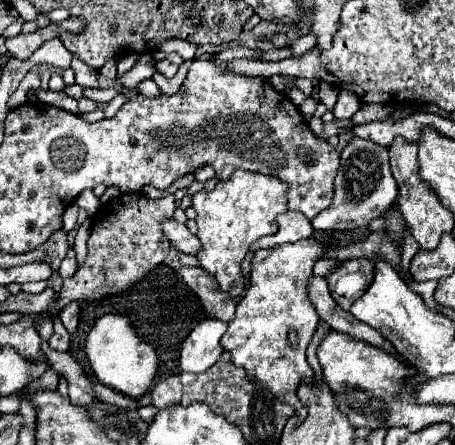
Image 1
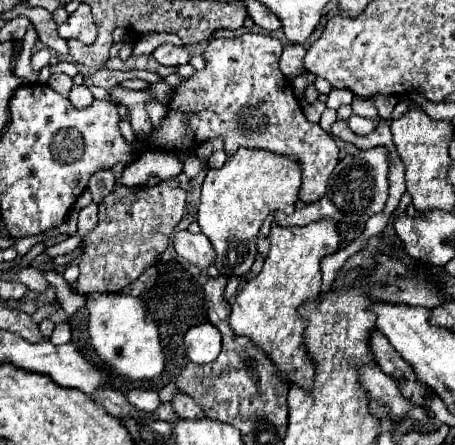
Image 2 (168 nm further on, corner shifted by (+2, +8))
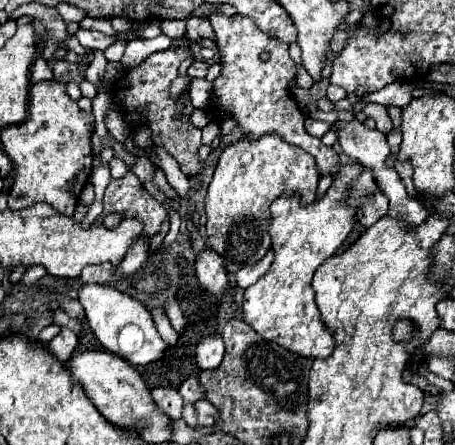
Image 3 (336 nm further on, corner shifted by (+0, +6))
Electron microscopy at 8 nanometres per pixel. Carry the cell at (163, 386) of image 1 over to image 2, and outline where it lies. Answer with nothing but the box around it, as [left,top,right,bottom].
[172,394,204,420]

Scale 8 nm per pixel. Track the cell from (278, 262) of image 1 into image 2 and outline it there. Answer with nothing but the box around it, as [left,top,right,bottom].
[230,218,340,392]

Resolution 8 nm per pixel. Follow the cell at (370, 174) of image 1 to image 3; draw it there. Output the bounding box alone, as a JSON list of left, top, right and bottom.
[344,168,388,228]

